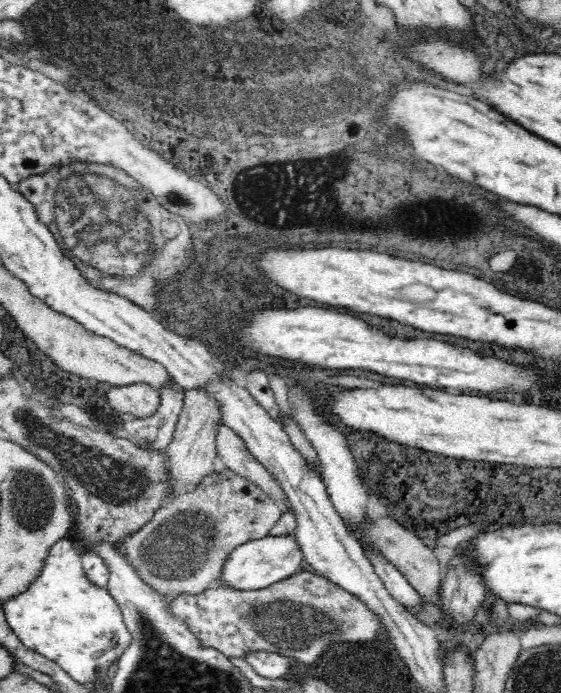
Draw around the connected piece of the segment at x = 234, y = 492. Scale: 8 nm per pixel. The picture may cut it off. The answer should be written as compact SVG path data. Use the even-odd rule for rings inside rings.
M226 468L205 476L194 490L174 496L158 508L151 522L124 541L119 549L142 581L165 598L171 600L180 594L194 596L217 584L218 578L222 578L224 564L234 549L269 536L270 529L280 520L283 511L284 508L260 487Z

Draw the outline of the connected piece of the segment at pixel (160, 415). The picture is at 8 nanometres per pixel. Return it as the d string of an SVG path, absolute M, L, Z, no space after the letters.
M173 381L159 388L160 406L149 417L142 420L126 418L121 425L121 435L143 449L165 450L172 442L177 418L185 400L185 391Z

